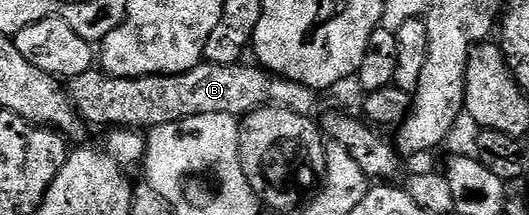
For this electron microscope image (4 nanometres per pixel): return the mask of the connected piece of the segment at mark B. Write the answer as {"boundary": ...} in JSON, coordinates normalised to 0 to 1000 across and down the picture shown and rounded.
{"boundary":[[[382,284],[336,349],[272,349],[253,367],[200,349],[193,326],[178,321],[129,372],[127,419],[146,530],[166,577],[176,586],[178,572],[183,591],[198,591],[197,600],[287,600],[384,526],[429,526],[461,544],[491,498],[541,498],[558,526],[586,544],[601,530],[601,428],[594,409],[537,367],[533,349],[518,349],[514,330],[505,330],[491,302],[469,312],[467,293],[457,284],[437,302],[414,302]]]}

